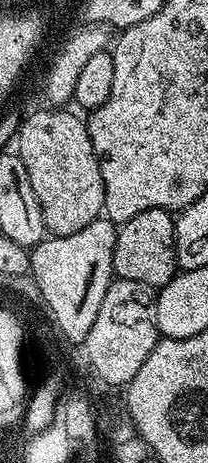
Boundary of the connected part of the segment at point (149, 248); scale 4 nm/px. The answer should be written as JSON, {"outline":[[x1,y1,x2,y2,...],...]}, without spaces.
{"outline":[[168,210,141,211,141,215,133,215,133,219,118,226,113,251,113,273,116,278,162,287,173,280,176,272,175,217]]}

